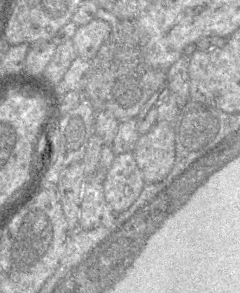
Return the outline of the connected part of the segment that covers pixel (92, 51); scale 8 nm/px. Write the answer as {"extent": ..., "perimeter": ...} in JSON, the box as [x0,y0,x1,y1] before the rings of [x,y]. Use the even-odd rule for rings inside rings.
{"extent":[72,18,111,61],"perimeter":[[[95,18],[86,25],[78,26],[72,38],[77,55],[92,61],[111,32],[111,25]]]}

